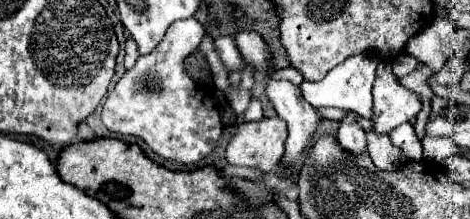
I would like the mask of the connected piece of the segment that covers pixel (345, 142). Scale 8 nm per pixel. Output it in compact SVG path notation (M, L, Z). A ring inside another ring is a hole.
M351 113L341 121L341 127L337 131L337 141L343 147L343 151L351 155L363 155L367 151L367 141L365 141L365 131L355 123L357 115Z

